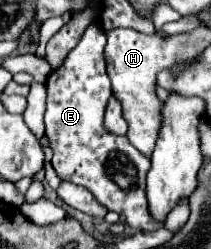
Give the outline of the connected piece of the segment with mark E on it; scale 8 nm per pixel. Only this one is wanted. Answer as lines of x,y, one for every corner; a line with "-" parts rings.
91,22
87,26
87,30
83,32
79,44
65,56
63,64
55,70
51,70
51,74
47,76
47,108
45,108
45,136
51,144
53,150
53,168
59,174
61,180
79,184
83,188
87,188
89,192
93,192
93,196
107,206
109,210
117,212
131,228
137,230
157,230
163,228
163,224
153,222
153,216
147,212
147,198
145,198
145,176
151,168
149,160
145,156
139,154
137,148
131,146
131,142
127,140
127,136
117,136
105,130
103,126
103,114
105,114
105,106
107,100
111,98
111,82
109,76
105,72
105,56
103,56
103,48
105,48
107,36
101,30
99,22

